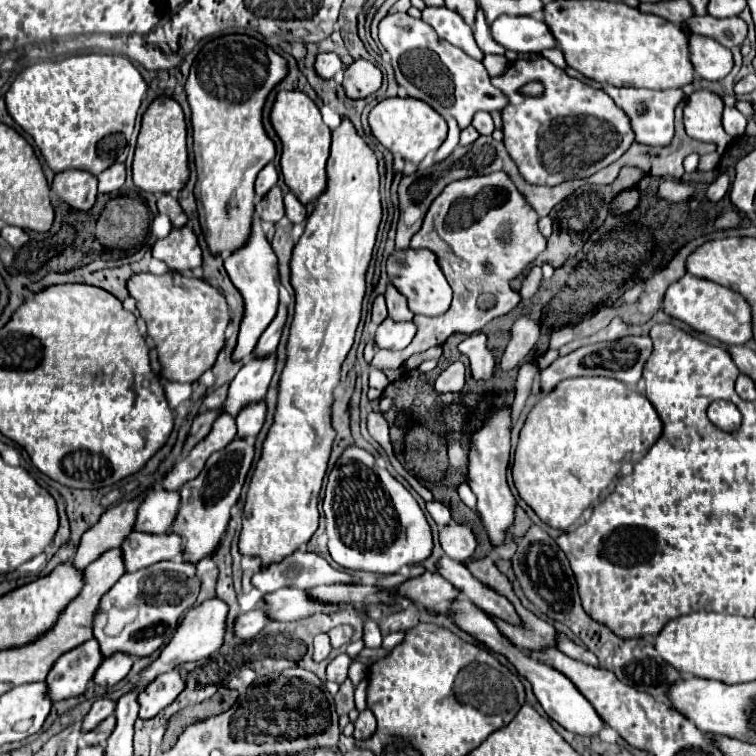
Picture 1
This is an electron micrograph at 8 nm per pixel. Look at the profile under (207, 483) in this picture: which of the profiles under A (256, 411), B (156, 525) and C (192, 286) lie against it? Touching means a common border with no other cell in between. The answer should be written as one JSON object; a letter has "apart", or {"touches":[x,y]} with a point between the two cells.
{"A":{"touches":[246,437]},"B":{"touches":[177,510]},"C":"apart"}

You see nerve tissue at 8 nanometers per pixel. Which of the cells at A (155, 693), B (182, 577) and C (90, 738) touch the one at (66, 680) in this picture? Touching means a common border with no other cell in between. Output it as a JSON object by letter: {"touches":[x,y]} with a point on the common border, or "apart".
{"A":"apart","B":{"touches":[99,646]},"C":"apart"}

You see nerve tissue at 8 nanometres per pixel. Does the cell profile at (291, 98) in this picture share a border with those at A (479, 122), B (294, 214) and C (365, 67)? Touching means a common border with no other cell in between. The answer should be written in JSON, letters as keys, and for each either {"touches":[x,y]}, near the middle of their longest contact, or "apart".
{"A":"apart","B":{"touches":[297,198]},"C":"apart"}

